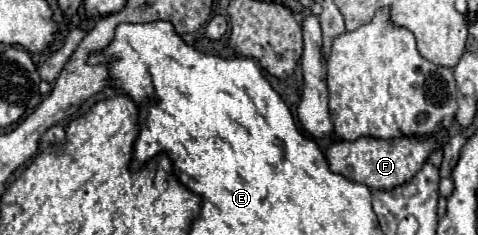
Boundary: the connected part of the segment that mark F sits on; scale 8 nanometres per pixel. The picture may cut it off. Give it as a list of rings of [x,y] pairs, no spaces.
[[[444,130],[434,138],[394,138],[394,140],[376,140],[376,138],[358,138],[354,142],[334,142],[326,150],[326,160],[332,172],[346,176],[348,180],[366,184],[370,190],[392,190],[408,182],[428,160],[428,156],[440,146]]]

